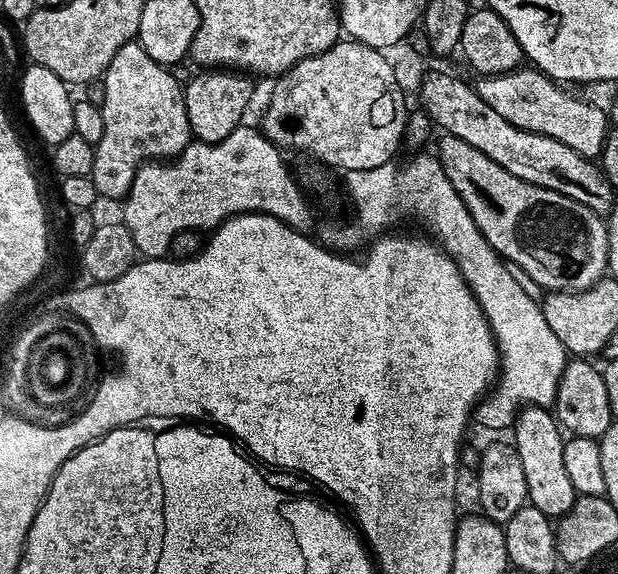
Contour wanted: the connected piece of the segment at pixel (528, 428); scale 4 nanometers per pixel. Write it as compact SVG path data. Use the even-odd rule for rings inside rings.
M528 406L519 413L513 425L513 443L521 467L525 470L525 486L530 507L541 510L541 514L558 518L567 513L577 498L573 482L565 470L563 442L564 429L548 409Z

